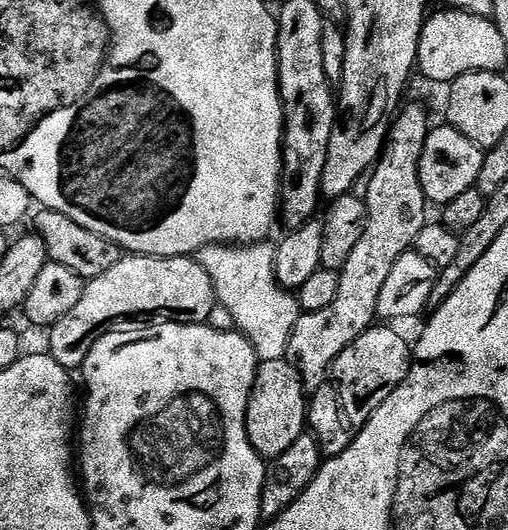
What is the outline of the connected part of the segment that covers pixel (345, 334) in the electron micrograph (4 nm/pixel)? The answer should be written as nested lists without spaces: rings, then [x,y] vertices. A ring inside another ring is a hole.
[[[419,104],[402,106],[396,112],[389,125],[385,146],[371,168],[367,179],[369,184],[363,190],[367,229],[363,229],[359,245],[355,245],[351,258],[339,273],[339,294],[327,309],[319,309],[319,313],[303,313],[297,318],[287,358],[301,374],[306,392],[317,391],[339,353],[378,322],[377,310],[383,285],[391,269],[395,269],[395,261],[410,251],[415,237],[419,237],[419,232],[425,228],[427,200],[419,177],[419,165],[430,130],[429,115]]]

